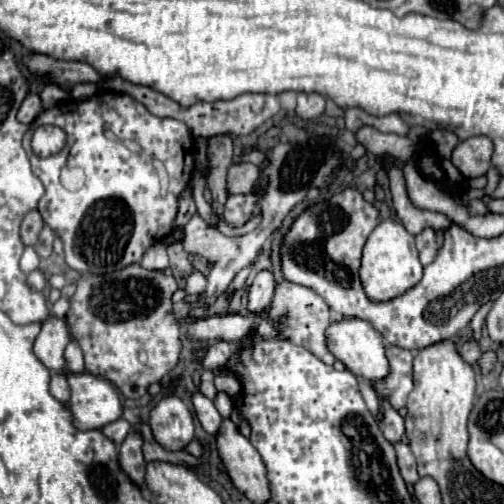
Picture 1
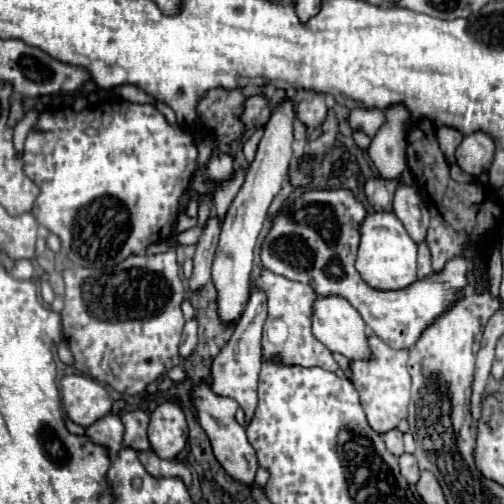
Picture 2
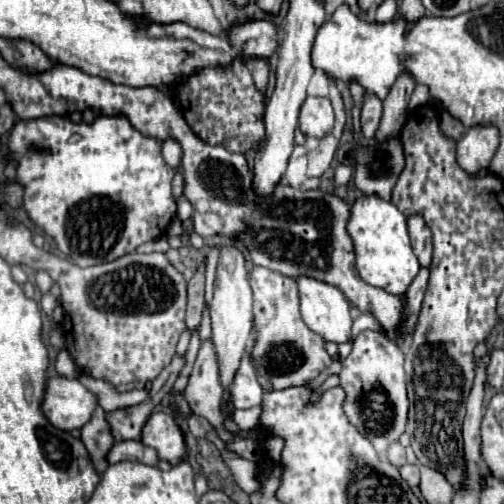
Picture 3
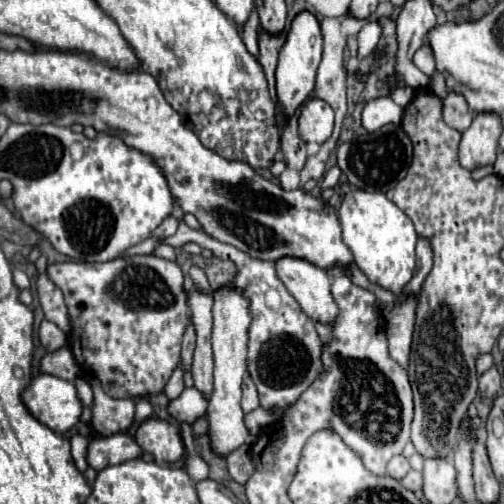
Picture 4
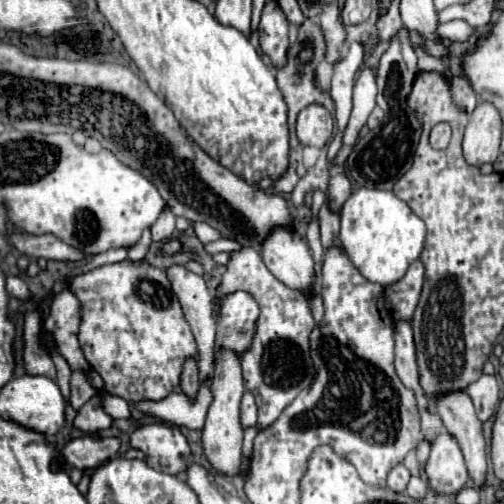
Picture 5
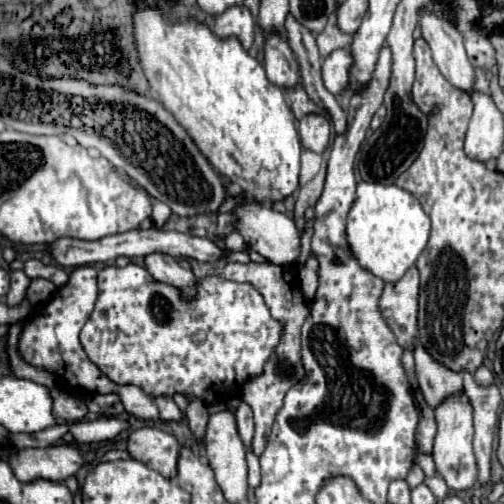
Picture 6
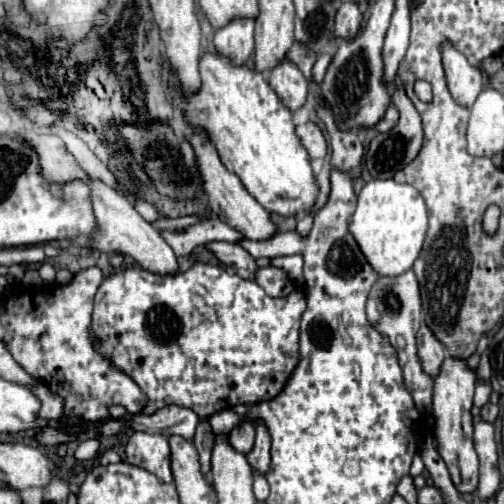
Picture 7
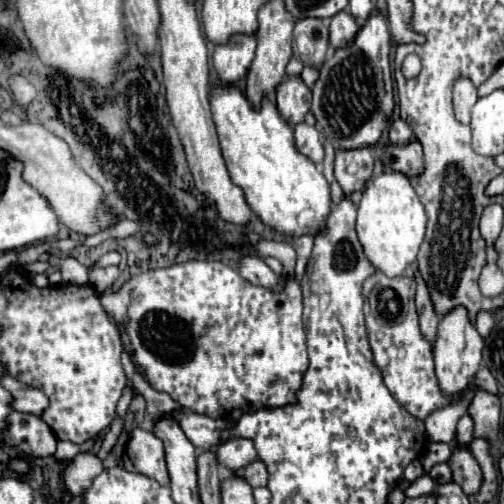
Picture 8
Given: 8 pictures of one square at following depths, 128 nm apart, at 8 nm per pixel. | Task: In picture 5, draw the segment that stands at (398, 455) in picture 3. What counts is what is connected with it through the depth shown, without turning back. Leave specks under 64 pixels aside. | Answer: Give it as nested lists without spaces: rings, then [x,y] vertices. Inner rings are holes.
[[[398,464],[392,468],[392,472],[388,474],[388,488],[392,492],[404,492],[406,486],[408,486],[408,480],[410,480],[410,472],[406,470],[404,464]]]

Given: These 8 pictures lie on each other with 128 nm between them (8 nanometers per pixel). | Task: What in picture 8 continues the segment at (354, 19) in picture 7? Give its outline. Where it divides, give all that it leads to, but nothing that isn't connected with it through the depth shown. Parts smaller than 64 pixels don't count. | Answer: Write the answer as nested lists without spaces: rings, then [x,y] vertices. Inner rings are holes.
[[[338,12],[336,16],[332,16],[328,30],[330,30],[330,34],[328,34],[330,46],[344,48],[354,40],[354,36],[358,32],[358,24],[348,12]]]

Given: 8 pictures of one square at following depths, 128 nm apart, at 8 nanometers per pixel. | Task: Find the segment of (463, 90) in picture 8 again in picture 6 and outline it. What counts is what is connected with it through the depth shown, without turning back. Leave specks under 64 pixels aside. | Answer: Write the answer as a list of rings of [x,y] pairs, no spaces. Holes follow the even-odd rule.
[[[432,10],[420,12],[420,26],[422,26],[422,36],[430,44],[432,58],[442,76],[454,88],[472,94],[476,82],[476,70],[466,56],[462,34],[450,22],[438,18]]]

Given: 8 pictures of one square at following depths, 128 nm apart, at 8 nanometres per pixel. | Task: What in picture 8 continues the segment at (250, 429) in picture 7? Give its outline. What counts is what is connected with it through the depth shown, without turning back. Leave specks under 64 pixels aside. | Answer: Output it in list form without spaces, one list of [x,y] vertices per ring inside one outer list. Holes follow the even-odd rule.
[[[230,438],[216,448],[216,460],[220,460],[220,464],[230,470],[244,468],[244,464],[252,464],[256,458],[256,448],[252,440],[246,438]]]

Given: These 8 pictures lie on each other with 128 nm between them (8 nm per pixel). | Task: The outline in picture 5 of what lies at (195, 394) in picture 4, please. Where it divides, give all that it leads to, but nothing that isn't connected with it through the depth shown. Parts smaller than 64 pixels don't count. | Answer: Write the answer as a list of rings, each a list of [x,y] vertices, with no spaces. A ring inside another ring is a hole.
[[[202,386],[194,402],[190,402],[184,394],[172,392],[164,400],[140,400],[136,402],[136,408],[144,414],[150,414],[176,426],[202,428],[210,404],[212,404],[212,392],[208,386]]]

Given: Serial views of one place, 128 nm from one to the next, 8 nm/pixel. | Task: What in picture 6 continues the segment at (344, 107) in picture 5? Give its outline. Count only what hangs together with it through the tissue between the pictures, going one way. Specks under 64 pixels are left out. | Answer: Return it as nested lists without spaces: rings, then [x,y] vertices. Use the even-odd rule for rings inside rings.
[[[334,50],[326,56],[322,64],[322,80],[324,86],[338,98],[344,98],[344,92],[348,88],[348,76],[350,76],[352,56],[348,50]]]

